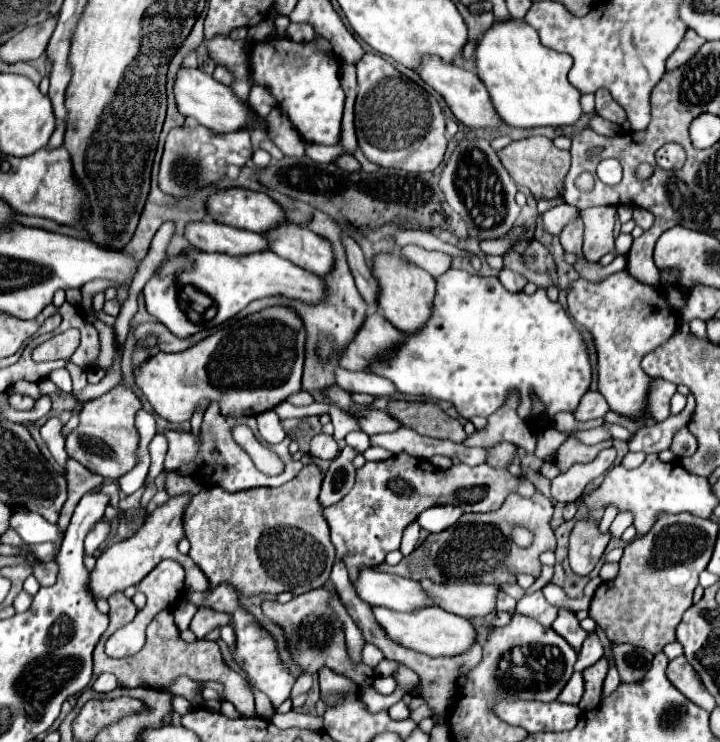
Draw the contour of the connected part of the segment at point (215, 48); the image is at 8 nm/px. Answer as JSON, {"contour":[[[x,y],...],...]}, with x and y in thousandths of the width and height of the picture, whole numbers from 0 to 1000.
{"contour":[[[300,49],[297,54],[286,54],[289,70],[292,75],[300,81],[300,86],[314,86],[325,102],[328,111],[322,113],[325,124],[331,127],[331,132],[344,135],[344,124],[347,124],[347,113],[342,108],[344,102],[344,62],[336,54],[319,54],[319,51],[308,51]]]}

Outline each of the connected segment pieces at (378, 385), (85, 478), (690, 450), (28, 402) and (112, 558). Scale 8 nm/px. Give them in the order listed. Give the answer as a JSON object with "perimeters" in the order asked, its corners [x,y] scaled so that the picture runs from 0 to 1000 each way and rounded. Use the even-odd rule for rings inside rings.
{"perimeters":[[[[478,496],[467,499],[467,518],[483,528],[506,528],[514,534],[544,536],[550,531],[550,520],[531,507],[517,501],[483,501]]],[[[100,617],[92,625],[92,647],[94,647],[94,674],[89,677],[86,693],[83,693],[83,701],[81,701],[83,714],[92,714],[92,709],[94,709],[97,698],[100,698],[100,690],[103,690],[108,674],[117,666],[139,658],[142,650],[144,650],[142,642],[122,639],[122,631],[117,631],[111,623],[106,623]]],[[[942,580],[942,582],[936,585],[936,596],[933,596],[931,606],[936,609],[939,617],[961,615],[961,612],[967,609],[967,590],[964,590],[956,580]]],[[[14,531],[14,534],[11,534],[11,542],[14,542],[22,553],[44,553],[47,544],[50,544],[47,536],[31,531]]],[[[250,666],[250,668],[239,668],[231,679],[219,682],[211,693],[203,695],[200,706],[194,709],[194,714],[169,728],[161,730],[158,736],[153,736],[150,741],[144,741],[139,747],[139,752],[133,755],[133,765],[125,771],[125,795],[131,803],[144,803],[150,806],[158,798],[167,798],[178,790],[189,790],[203,774],[211,771],[211,765],[217,765],[225,755],[236,752],[236,755],[247,755],[256,768],[258,768],[258,798],[286,798],[289,795],[289,779],[278,771],[275,763],[269,763],[267,752],[253,749],[247,744],[247,730],[253,725],[258,725],[256,720],[256,682],[267,674],[267,666]]]]}

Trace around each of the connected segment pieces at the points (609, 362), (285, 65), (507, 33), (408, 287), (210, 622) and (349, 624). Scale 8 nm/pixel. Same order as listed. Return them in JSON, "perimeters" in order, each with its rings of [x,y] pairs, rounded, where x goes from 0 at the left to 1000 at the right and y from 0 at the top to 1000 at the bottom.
{"perimeters":[[[[869,364],[853,367],[833,380],[803,375],[789,391],[789,420],[803,439],[822,450],[828,461],[831,526],[850,555],[883,566],[889,577],[911,571],[911,566],[906,566],[897,555],[900,520],[906,518],[906,509],[892,499],[889,488],[897,477],[928,461],[933,447],[942,445],[942,426],[936,423],[925,394],[917,385],[886,380]]],[[[400,51],[361,57],[347,70],[347,97],[356,113],[369,116],[400,151],[406,167],[431,194],[464,197],[475,181],[478,124],[472,116],[472,84],[461,73],[447,73],[431,57],[406,57]]],[[[717,27],[686,32],[664,57],[661,100],[675,113],[694,159],[717,173],[792,170],[808,159],[806,129],[786,100],[794,78],[756,62],[739,35]]],[[[528,342],[519,348],[519,372],[528,380],[525,410],[536,431],[564,450],[583,447],[589,442],[589,434],[594,434],[594,429],[600,426],[606,377],[592,364],[569,358],[556,345],[542,345],[542,342]]],[[[278,817],[275,825],[272,825],[272,830],[269,830],[267,838],[264,838],[264,846],[269,849],[269,854],[272,854],[275,860],[283,860],[289,852],[294,852],[294,849],[300,849],[300,846],[306,846],[306,844],[319,841],[319,836],[322,836],[319,827],[300,825],[300,822],[289,819],[289,817]]],[[[467,809],[461,811],[464,822],[469,825],[475,841],[478,841],[478,852],[481,852],[481,871],[483,871],[483,887],[489,887],[489,892],[500,895],[503,892],[503,876],[508,871],[506,865],[506,857],[500,854],[500,846],[489,838],[489,833],[483,830],[483,825],[475,819],[475,814]]]]}

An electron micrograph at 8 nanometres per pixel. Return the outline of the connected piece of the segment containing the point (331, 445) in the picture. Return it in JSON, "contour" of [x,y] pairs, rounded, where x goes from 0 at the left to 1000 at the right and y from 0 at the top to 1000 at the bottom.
{"contour":[[[439,585],[431,596],[431,612],[433,615],[442,615],[447,620],[461,620],[467,612],[469,612],[469,598],[464,596],[461,588],[453,588],[453,585]]]}

